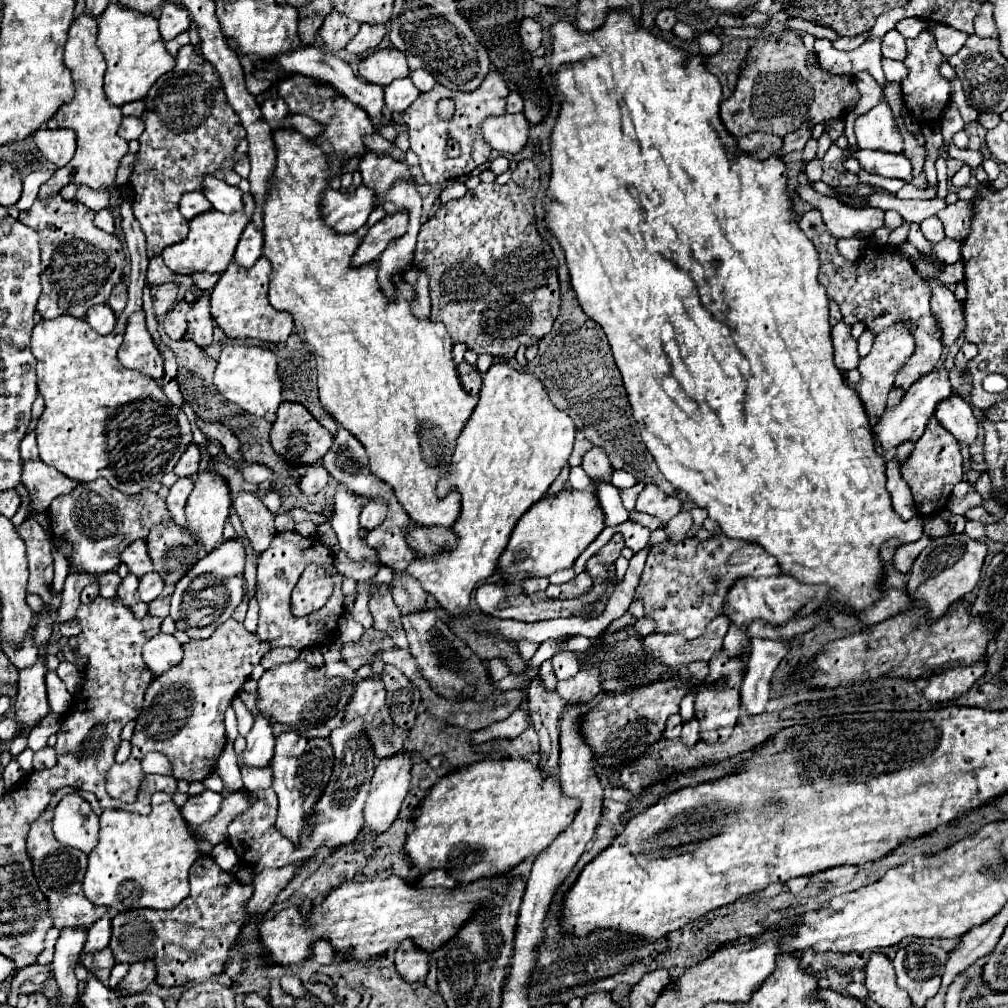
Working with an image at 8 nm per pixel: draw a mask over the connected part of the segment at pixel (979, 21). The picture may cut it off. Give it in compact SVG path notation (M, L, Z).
M985 2L979 10L979 14L975 16L975 34L979 36L995 36L997 34L997 26L995 26L995 20L993 20L993 4L991 2Z

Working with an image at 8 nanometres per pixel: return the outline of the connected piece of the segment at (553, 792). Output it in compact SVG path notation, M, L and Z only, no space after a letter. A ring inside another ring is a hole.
M481 760L473 762L453 774L443 776L419 804L419 814L413 820L413 830L407 834L403 844L409 862L421 870L429 872L435 868L447 870L459 884L469 884L479 878L491 878L509 872L519 862L529 856L543 852L573 820L579 810L579 800L563 798L559 780L545 780L537 766L529 760Z

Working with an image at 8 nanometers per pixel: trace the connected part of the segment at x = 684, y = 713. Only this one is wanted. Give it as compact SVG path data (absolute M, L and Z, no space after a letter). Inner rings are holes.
M687 696L687 698L683 698L680 704L681 718L683 718L683 722L687 722L687 720L691 720L694 716L694 701L695 696Z

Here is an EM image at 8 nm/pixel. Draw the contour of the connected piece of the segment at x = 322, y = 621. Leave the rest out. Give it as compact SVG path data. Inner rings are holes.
M281 532L273 538L271 546L259 554L259 562L257 562L257 602L259 602L259 626L257 626L257 638L267 642L269 648L279 648L279 646L289 646L295 650L303 650L303 648L315 648L315 646L323 646L327 640L335 640L337 636L337 626L339 626L339 618L345 614L343 608L343 594L341 594L341 576L339 572L335 572L333 568L333 552L317 538L303 538L297 532ZM309 564L319 564L321 568L325 568L329 572L329 576L335 578L335 590L329 598L329 602L303 616L297 618L291 614L289 604L291 604L291 586L295 586L295 582L299 580L301 572L309 566Z

